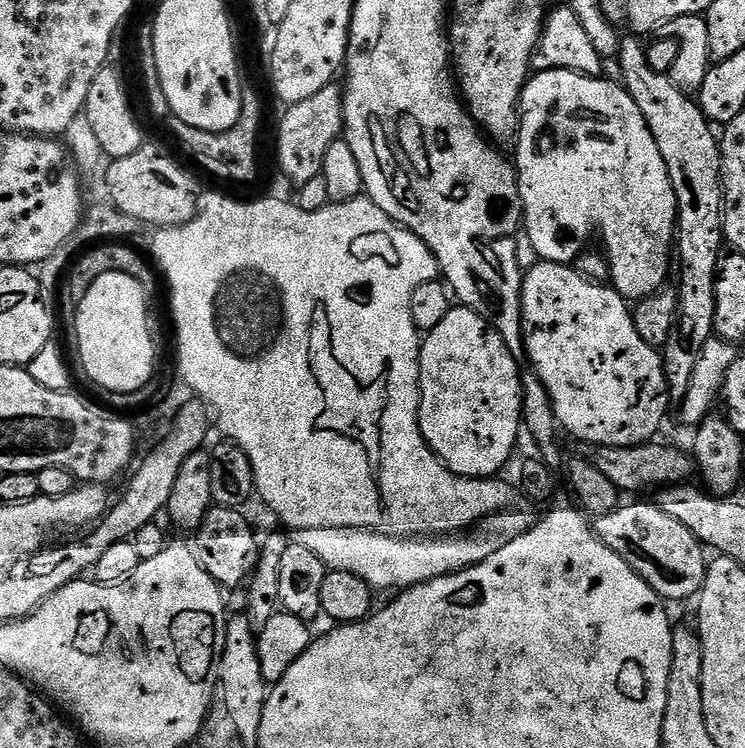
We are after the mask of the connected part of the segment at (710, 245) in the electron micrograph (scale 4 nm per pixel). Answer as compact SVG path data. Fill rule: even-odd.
M632 34L625 35L625 40L621 39L618 44L618 61L620 60L620 72L624 75L622 86L630 94L630 98L634 98L638 110L642 110L642 118L646 118L646 126L650 126L650 134L654 134L654 142L658 142L658 150L662 153L662 162L666 162L666 170L670 174L670 182L674 186L674 194L676 195L676 238L674 241L674 252L678 257L678 268L680 264L680 288L678 287L678 295L676 298L676 313L674 314L674 326L670 326L670 338L666 338L662 349L662 359L664 361L664 377L668 383L668 394L673 401L678 402L684 396L686 386L690 386L690 378L694 374L694 366L698 362L698 358L702 354L702 346L706 346L706 342L713 339L716 327L714 326L714 282L716 281L716 271L718 270L718 258L721 252L725 251L726 241L724 238L724 191L722 190L722 178L720 177L720 141L717 133L714 131L713 125L705 118L704 111L700 108L699 103L689 93L684 92L678 86L674 86L671 75L656 72L650 66L648 61L648 53L645 45L639 44L637 37Z

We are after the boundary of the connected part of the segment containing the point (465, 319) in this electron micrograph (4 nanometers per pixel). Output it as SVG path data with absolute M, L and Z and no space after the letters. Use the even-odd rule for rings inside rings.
M453 306L446 314L446 318L442 318L442 322L438 322L438 326L434 326L434 330L430 330L423 337L420 345L420 433L422 438L430 446L433 454L444 463L455 476L465 476L471 480L486 480L496 478L501 475L500 472L508 464L508 459L512 456L512 451L516 448L516 439L519 438L520 432L522 436L522 402L524 401L524 386L522 383L522 371L516 365L517 357L506 346L506 342L502 342L502 338L498 334L498 330L494 330L488 325L487 320L483 320L474 310L463 306Z

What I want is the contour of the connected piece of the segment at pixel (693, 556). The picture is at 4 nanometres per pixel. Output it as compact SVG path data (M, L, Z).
M654 502L648 504L621 503L613 512L607 512L591 521L592 532L626 566L630 566L640 577L657 592L661 600L688 600L697 595L704 581L709 561L704 560L706 549L699 540L690 534L678 518L662 514Z

